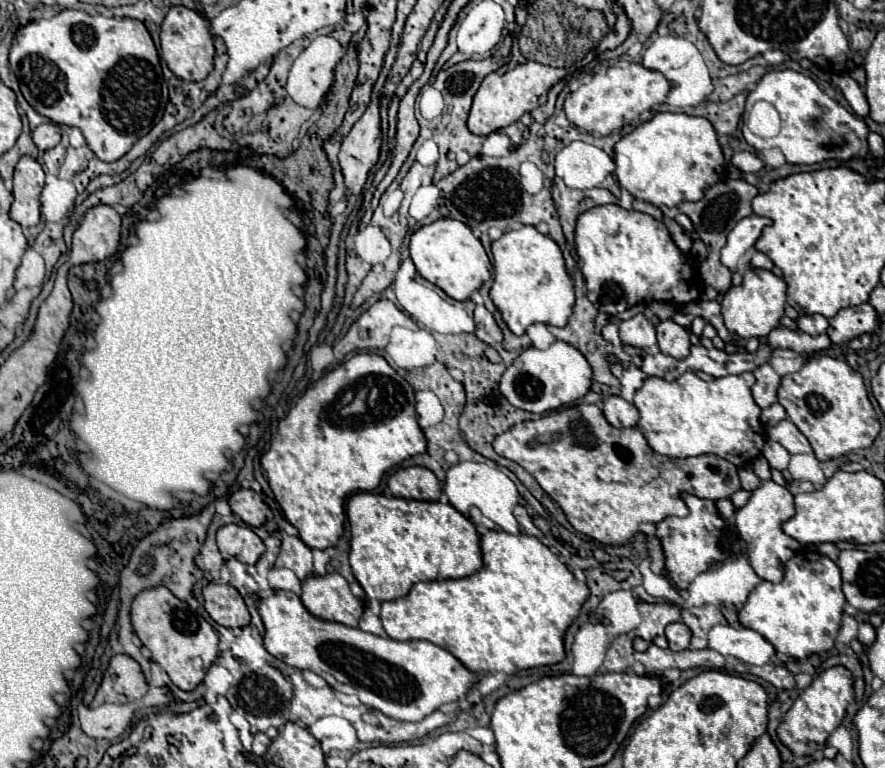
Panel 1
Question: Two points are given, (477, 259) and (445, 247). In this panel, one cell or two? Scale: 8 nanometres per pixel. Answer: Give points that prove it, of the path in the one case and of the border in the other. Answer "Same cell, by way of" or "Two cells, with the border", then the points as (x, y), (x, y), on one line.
Same cell, by way of (461, 251)

